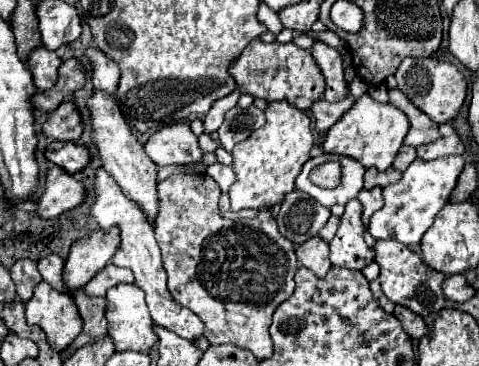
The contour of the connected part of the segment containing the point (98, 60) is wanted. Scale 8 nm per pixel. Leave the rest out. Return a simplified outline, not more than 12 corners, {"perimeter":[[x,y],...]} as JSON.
{"perimeter":[[97,47],[85,49],[93,87],[115,93],[119,65]]}

